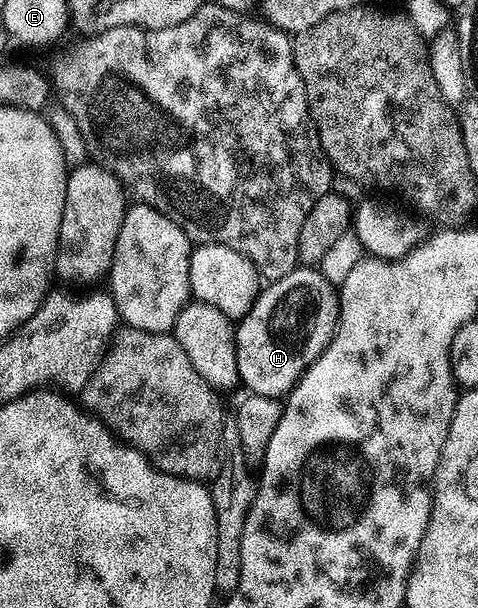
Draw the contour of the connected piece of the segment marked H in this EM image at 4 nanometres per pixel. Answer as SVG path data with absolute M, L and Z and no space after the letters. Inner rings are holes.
M296 267L279 281L260 288L259 298L253 303L253 307L249 307L246 315L238 318L235 325L235 350L242 388L247 388L248 394L286 398L303 372L319 358L321 351L325 351L325 347L333 339L338 322L339 295L336 286L331 285L318 268Z

